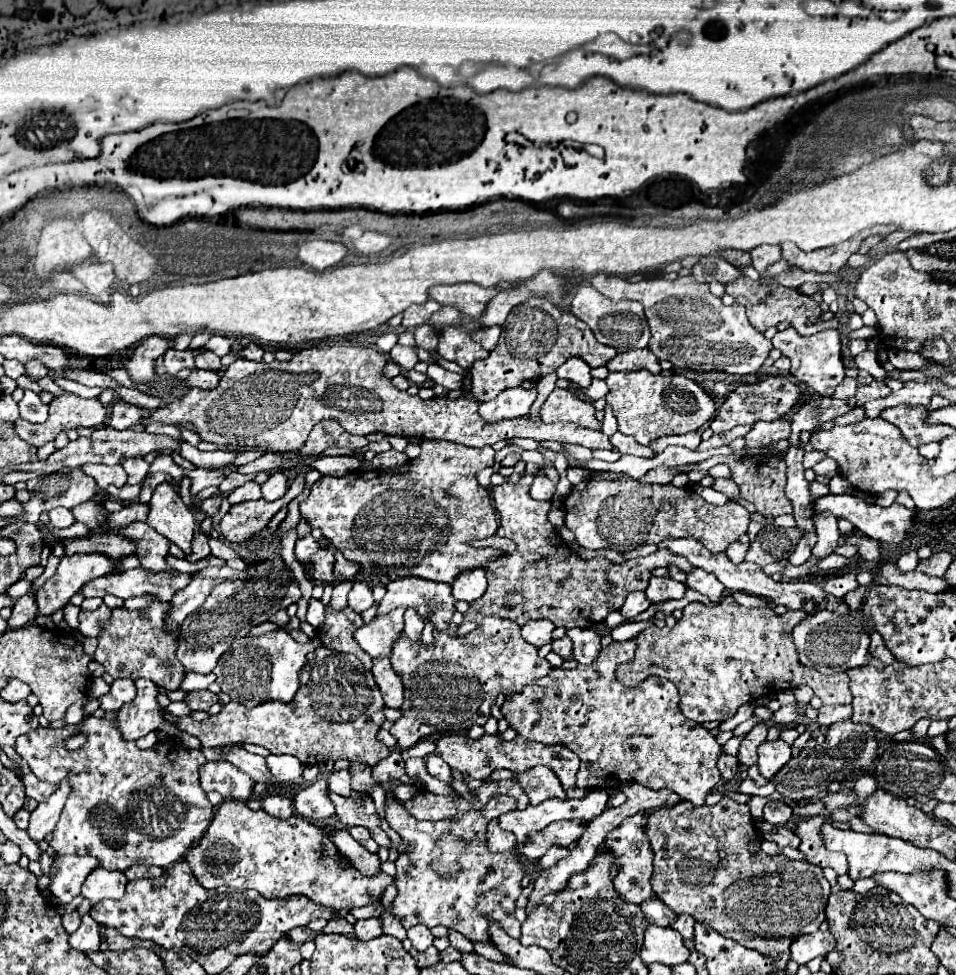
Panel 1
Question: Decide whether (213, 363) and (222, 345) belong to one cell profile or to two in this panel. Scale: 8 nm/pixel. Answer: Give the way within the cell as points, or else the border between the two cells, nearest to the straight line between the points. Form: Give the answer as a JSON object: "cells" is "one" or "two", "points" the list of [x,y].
{"cells":"two","points":[[194,356],[197,356],[197,354],[200,354],[201,352],[210,350],[210,352],[214,352],[215,354],[217,354],[217,356],[221,357]]}

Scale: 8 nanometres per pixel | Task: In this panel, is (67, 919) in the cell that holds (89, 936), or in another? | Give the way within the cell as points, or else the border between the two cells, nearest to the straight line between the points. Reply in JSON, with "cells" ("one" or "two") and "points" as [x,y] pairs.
{"cells":"two","points":[[70,935],[73,934],[73,932],[76,932],[77,928],[81,926],[82,917]]}

